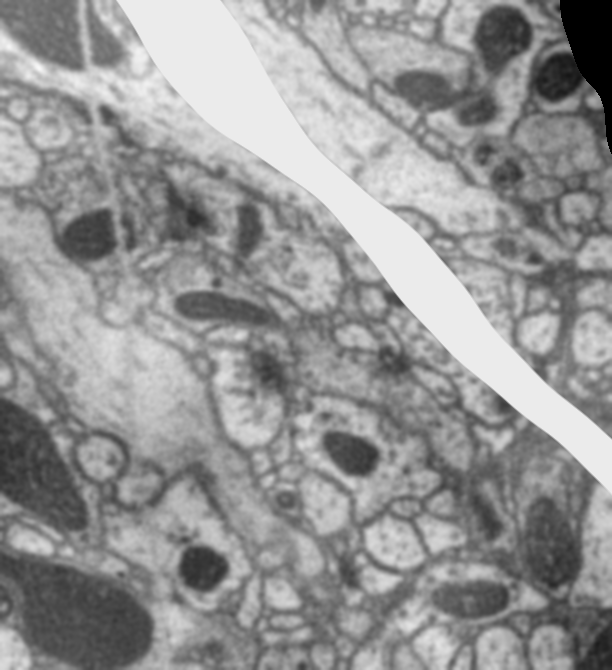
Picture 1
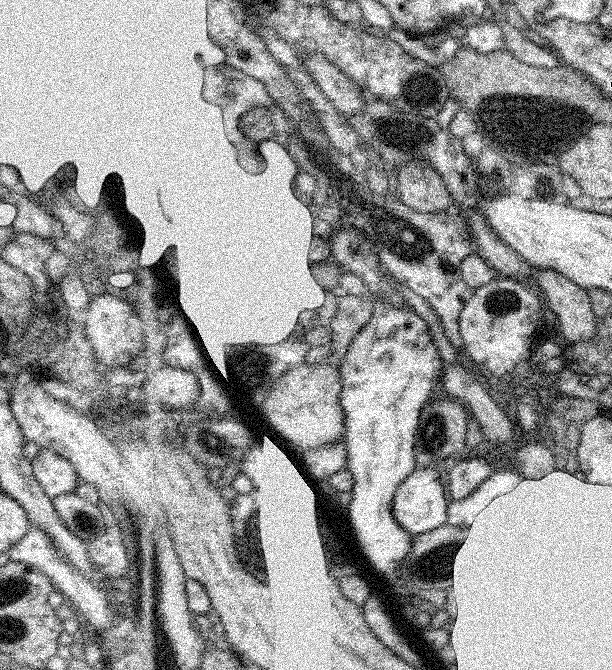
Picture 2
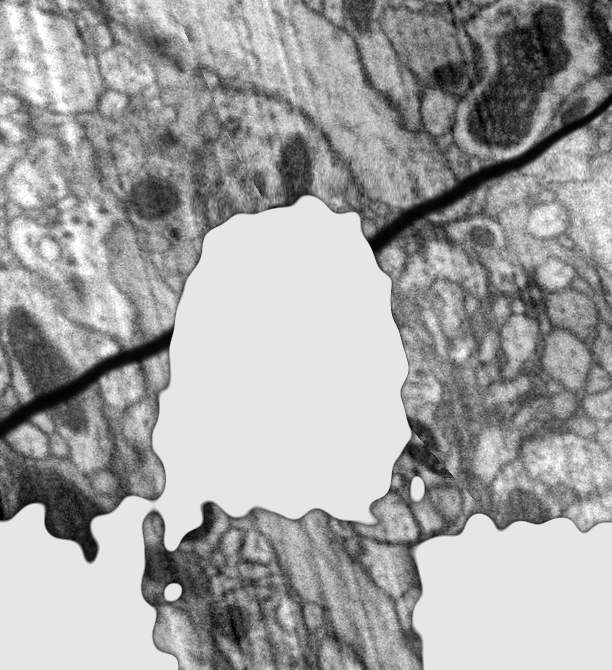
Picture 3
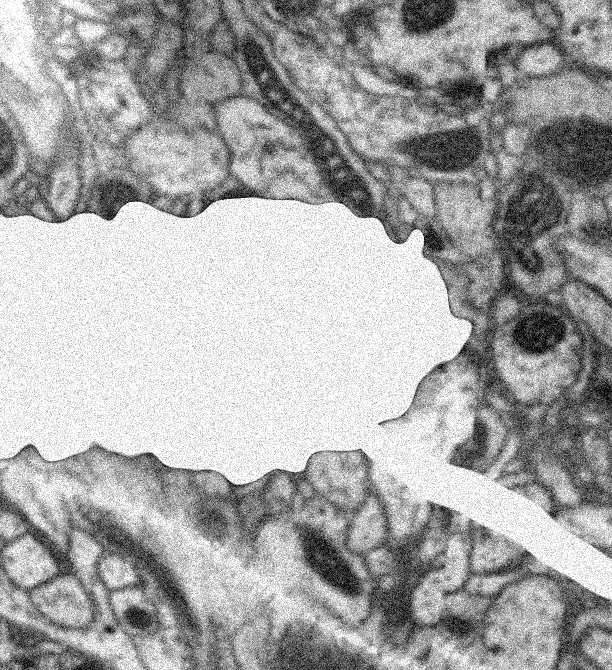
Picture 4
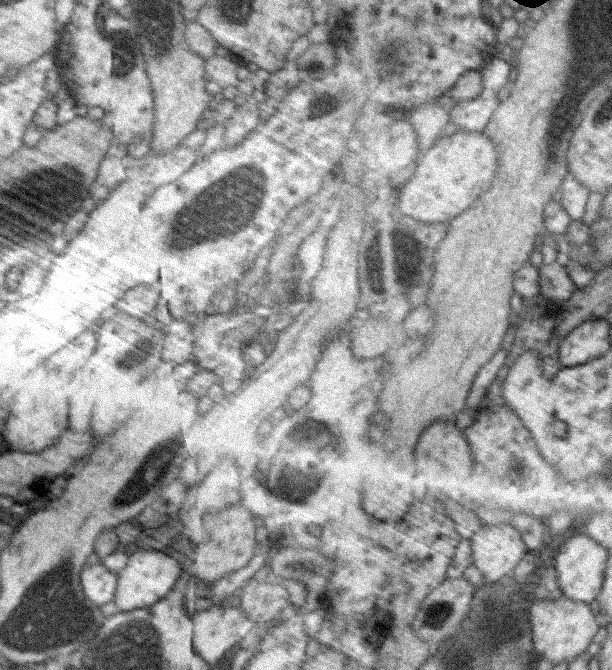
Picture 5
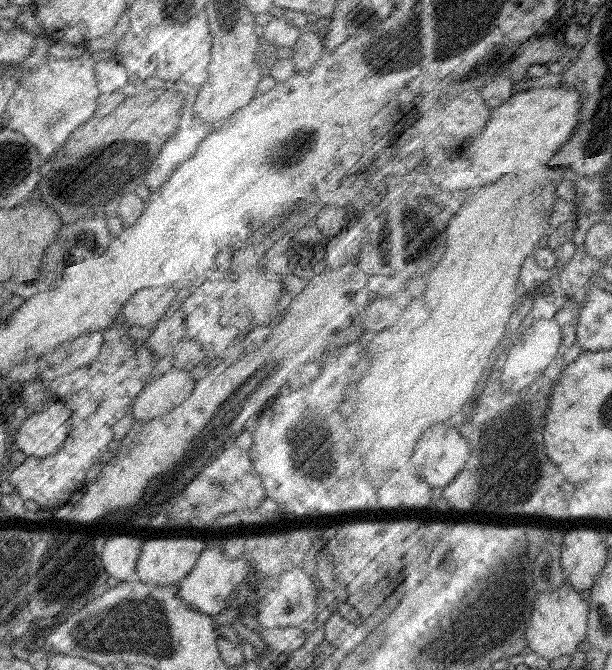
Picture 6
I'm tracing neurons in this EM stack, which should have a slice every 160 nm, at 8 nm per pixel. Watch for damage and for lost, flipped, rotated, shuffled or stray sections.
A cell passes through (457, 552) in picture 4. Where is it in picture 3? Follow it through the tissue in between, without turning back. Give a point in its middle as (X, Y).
(383, 515)

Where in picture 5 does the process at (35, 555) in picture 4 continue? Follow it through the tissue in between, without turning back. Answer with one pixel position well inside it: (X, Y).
(580, 564)

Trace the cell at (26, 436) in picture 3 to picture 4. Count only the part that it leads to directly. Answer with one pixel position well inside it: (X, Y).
(116, 574)

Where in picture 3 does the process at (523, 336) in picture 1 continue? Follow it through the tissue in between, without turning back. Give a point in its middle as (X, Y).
(521, 338)

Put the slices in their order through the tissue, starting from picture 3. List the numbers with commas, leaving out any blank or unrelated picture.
3, 1, 6, 5, 2, 4

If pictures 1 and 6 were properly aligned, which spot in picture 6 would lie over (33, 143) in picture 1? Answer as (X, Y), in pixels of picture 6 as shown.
(500, 129)

